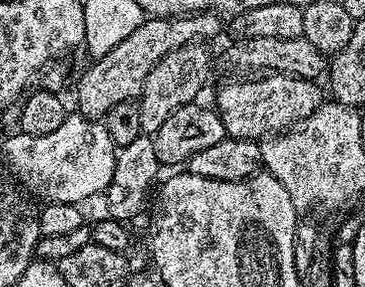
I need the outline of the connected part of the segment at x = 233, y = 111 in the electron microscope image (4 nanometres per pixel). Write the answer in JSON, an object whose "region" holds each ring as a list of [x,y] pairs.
{"region":[[[284,72],[259,76],[262,76],[259,80],[234,80],[219,90],[216,111],[218,117],[224,122],[227,136],[261,141],[263,138],[281,134],[307,120],[324,102],[324,92],[322,96],[321,90],[317,88],[319,85],[313,80],[305,80],[299,76],[287,76]]]}

